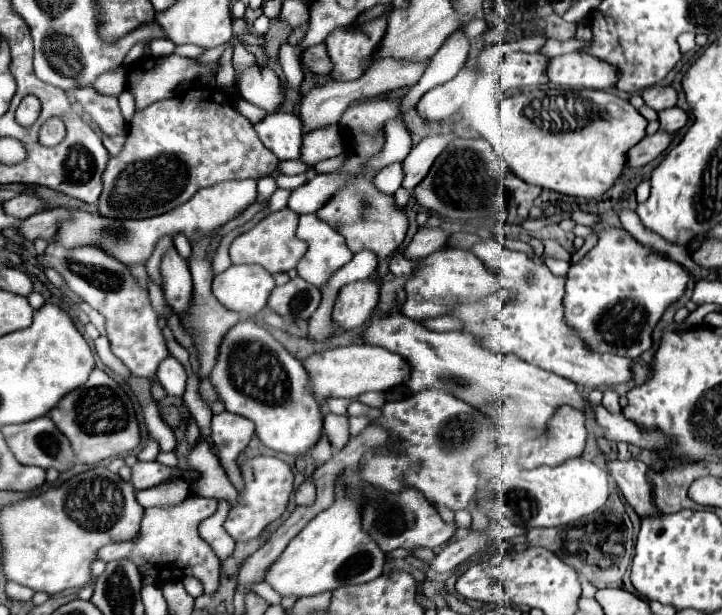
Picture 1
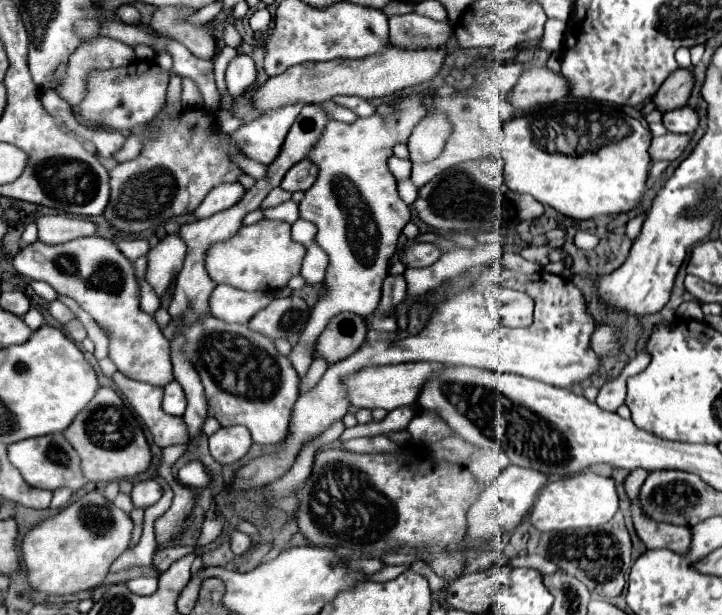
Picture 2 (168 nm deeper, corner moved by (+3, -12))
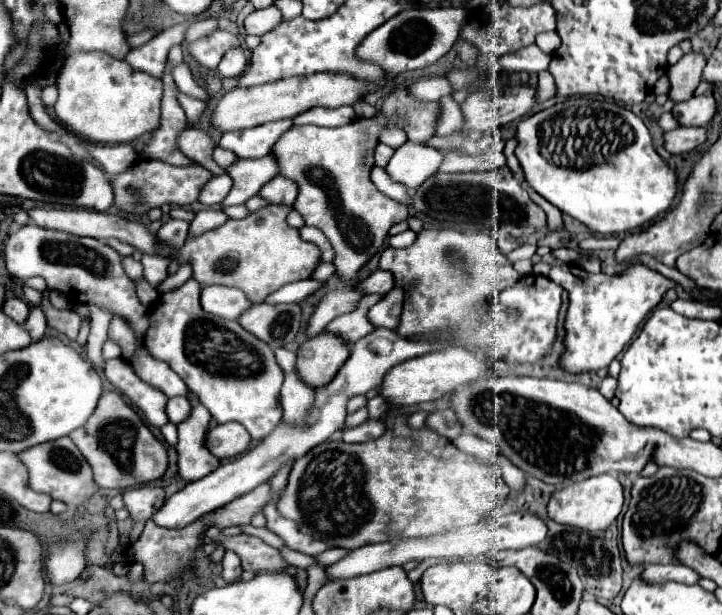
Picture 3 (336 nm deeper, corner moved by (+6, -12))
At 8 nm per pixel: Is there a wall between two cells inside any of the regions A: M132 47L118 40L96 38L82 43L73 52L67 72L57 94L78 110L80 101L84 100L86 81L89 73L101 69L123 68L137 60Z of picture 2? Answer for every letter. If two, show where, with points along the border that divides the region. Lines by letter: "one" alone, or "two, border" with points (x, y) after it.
A: one

